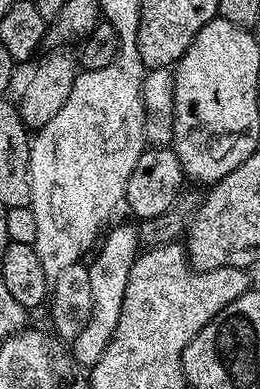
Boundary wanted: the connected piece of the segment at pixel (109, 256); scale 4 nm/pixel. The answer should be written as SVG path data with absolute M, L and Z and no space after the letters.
M132 223L115 224L104 233L96 249L97 257L95 252L87 264L91 274L91 298L93 299L91 318L87 318L87 326L83 326L79 336L71 342L73 356L85 367L85 370L92 370L95 362L103 358L103 350L107 350L107 342L111 342L115 326L119 326L119 310L123 310L123 293L127 290L127 278L131 274L131 266L137 261L139 255L136 227Z

